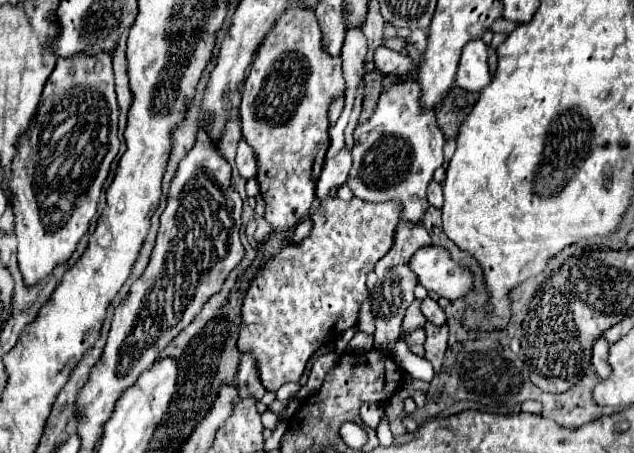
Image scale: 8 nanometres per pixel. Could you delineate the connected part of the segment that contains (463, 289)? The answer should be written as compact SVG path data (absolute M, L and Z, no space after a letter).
M426 246L414 252L410 268L418 284L448 300L462 298L472 286L472 274L452 262L450 254L440 246Z

